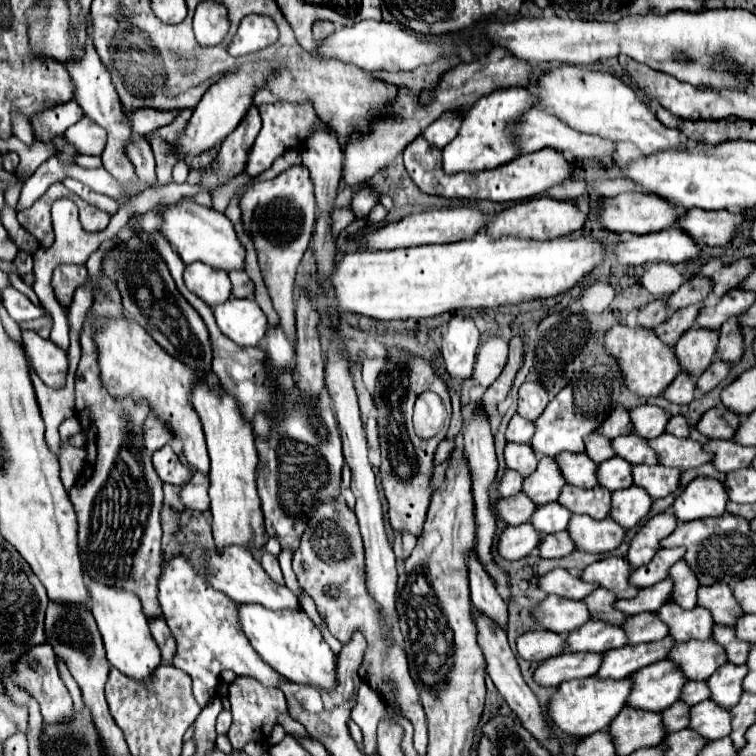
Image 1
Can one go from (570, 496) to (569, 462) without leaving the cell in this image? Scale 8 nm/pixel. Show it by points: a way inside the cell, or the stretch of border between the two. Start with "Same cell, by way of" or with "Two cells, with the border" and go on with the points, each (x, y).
Two cells, with the border (566, 484), (574, 485), (575, 487), (580, 487), (581, 489), (593, 489), (593, 487), (598, 486)

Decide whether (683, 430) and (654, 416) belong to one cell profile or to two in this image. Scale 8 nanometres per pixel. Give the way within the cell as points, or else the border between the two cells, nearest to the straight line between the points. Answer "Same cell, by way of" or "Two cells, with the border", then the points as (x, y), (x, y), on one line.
Two cells, with the border (665, 433), (665, 425), (667, 425), (670, 416)

